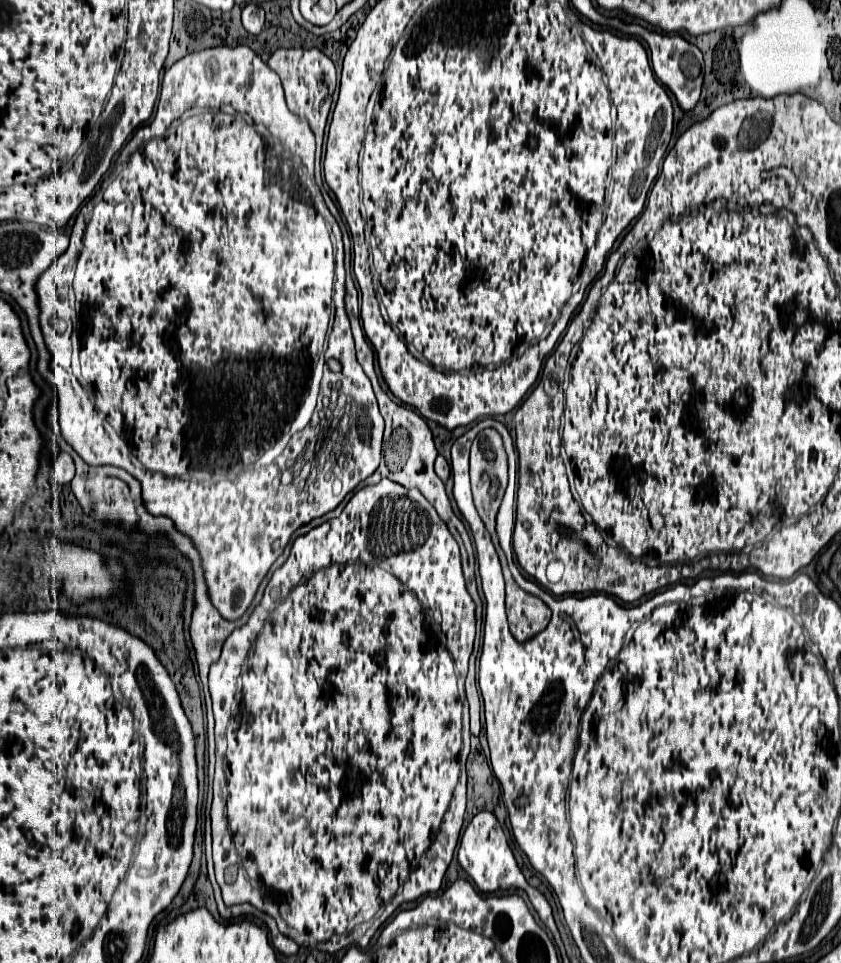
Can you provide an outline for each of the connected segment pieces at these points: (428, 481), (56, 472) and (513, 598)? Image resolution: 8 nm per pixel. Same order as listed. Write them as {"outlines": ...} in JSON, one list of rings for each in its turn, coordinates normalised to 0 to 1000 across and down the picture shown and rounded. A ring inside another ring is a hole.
{"outlines":[[[[417,333],[417,342],[420,342],[420,352],[422,352],[422,362],[424,375],[429,377],[432,385],[439,389],[441,398],[444,398],[444,406],[448,410],[448,416],[451,416],[451,425],[453,425],[453,431],[458,435],[458,454],[465,454],[460,464],[458,464],[458,470],[477,470],[479,475],[479,485],[474,485],[474,489],[460,489],[460,491],[453,491],[453,495],[460,495],[479,506],[493,506],[503,512],[503,516],[508,516],[508,520],[520,529],[522,537],[532,543],[532,547],[539,551],[539,553],[548,553],[553,556],[553,545],[546,537],[541,537],[539,529],[536,529],[536,522],[532,518],[532,512],[529,512],[529,504],[527,499],[517,493],[515,489],[515,479],[520,475],[520,466],[517,466],[517,460],[515,460],[515,452],[505,439],[505,435],[501,431],[496,431],[493,427],[474,421],[472,416],[467,416],[451,400],[451,394],[448,394],[448,387],[446,387],[446,381],[444,381],[444,362],[441,358],[436,356],[436,350],[432,346],[432,340],[429,340],[429,333]],[[474,454],[482,454],[482,456],[474,456]]],[[[70,470],[65,475],[65,481],[63,481],[63,497],[70,504],[77,504],[77,502],[82,502],[87,497],[87,493],[89,493],[87,477],[80,470]]],[[[603,614],[603,641],[608,659],[622,668],[650,651],[655,634],[643,622],[624,614]]]]}

